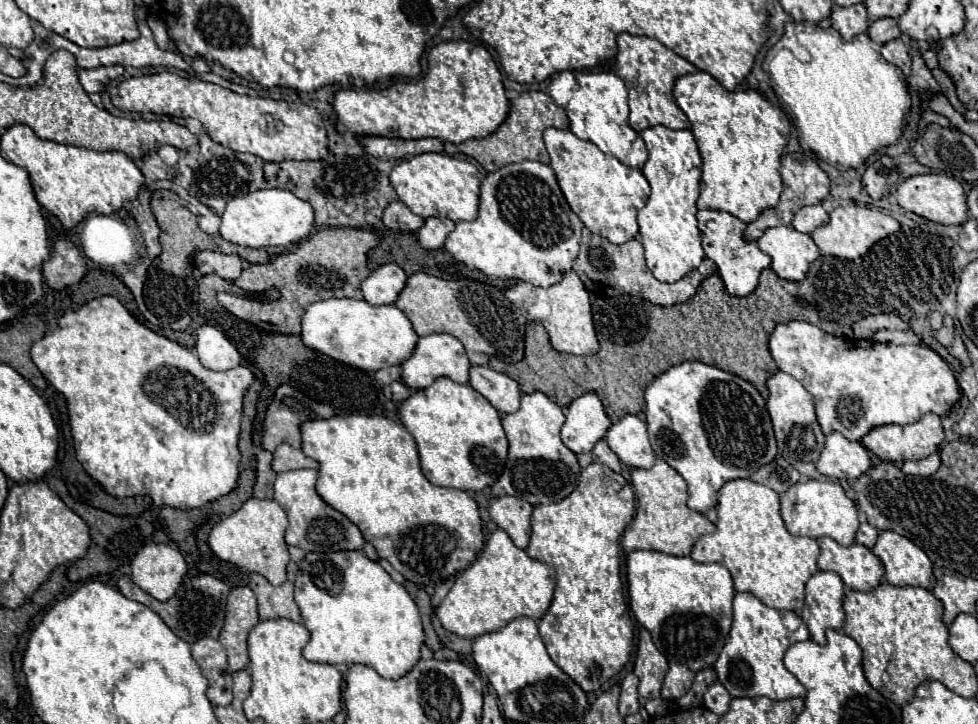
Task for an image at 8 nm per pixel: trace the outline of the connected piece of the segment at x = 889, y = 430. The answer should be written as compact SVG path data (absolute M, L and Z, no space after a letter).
M926 413L920 421L916 421L912 425L904 425L904 427L900 427L900 425L876 427L862 439L862 445L868 451L878 455L882 461L890 461L896 465L902 465L904 461L916 461L916 459L928 457L928 455L936 453L942 443L944 443L944 429L942 429L940 417L934 413Z

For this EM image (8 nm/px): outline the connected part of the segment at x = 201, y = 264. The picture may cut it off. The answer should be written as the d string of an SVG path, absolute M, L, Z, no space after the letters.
M200 251L194 257L194 263L202 275L214 273L228 281L238 279L240 271L242 271L242 261L238 255L224 255L224 253L216 253L216 251Z

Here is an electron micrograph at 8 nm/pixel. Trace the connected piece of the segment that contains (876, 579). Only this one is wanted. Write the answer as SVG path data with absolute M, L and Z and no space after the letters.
M822 537L818 543L818 567L822 571L838 573L846 587L856 591L872 591L880 585L884 565L868 547L862 547L860 543L844 547L830 537Z

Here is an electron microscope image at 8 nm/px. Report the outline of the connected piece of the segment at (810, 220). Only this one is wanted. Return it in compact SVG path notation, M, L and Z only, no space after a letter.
M812 205L812 207L802 207L794 219L792 227L800 233L812 233L816 227L828 223L828 213L824 211L822 205Z

